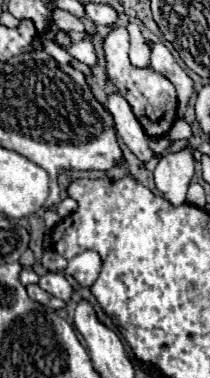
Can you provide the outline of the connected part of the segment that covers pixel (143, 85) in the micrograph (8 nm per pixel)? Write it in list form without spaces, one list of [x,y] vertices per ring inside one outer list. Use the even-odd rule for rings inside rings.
[[[112,28],[112,32],[104,40],[104,52],[106,52],[108,74],[110,74],[112,82],[116,84],[120,96],[124,96],[128,100],[128,104],[132,106],[132,110],[134,110],[138,122],[142,124],[142,128],[146,130],[146,134],[148,136],[168,134],[170,126],[176,120],[176,104],[178,104],[176,90],[172,88],[172,84],[168,80],[164,80],[162,76],[156,76],[156,72],[152,72],[152,68],[134,68],[130,64],[126,28]]]

